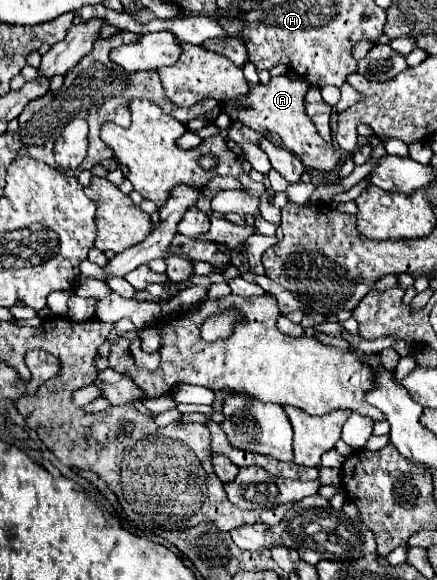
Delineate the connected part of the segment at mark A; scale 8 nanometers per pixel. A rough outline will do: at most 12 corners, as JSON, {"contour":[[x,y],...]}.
{"contour":[[275,76],[223,104],[255,132],[277,132],[307,168],[341,154],[305,114],[309,84]]}

